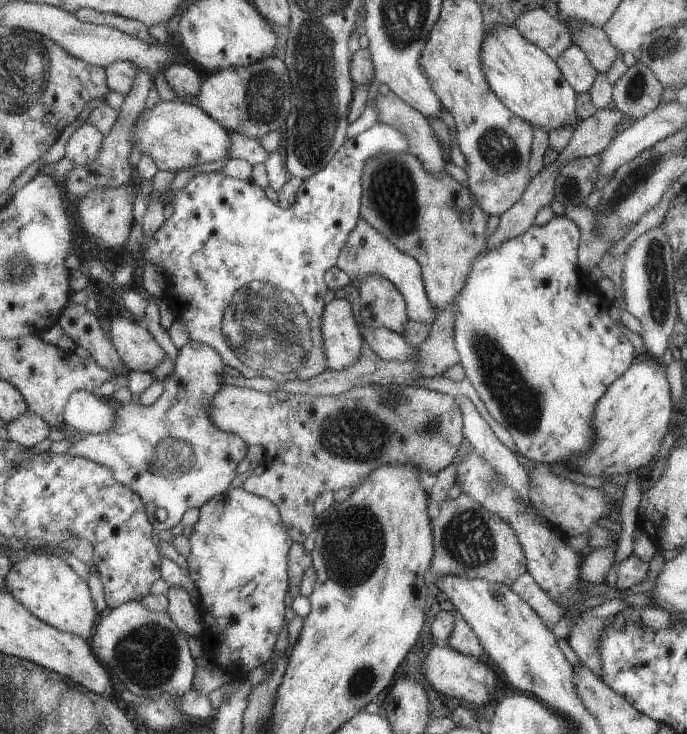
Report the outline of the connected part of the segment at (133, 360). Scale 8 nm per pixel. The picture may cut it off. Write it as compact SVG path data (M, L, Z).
M126 317L109 318L107 336L127 369L151 372L164 361L163 350L142 323Z

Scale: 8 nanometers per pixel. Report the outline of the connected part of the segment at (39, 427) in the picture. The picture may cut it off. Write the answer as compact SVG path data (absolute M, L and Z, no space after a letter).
M28 412L13 421L5 422L5 428L2 431L5 438L18 442L21 446L29 449L38 442L45 440L48 434L49 425L45 419Z

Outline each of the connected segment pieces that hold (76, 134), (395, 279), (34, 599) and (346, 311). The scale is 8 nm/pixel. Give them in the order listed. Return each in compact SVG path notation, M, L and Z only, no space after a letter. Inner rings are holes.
M83 122L68 136L64 156L71 160L74 166L85 164L95 158L103 137L104 134L99 130Z
M360 219L352 232L349 233L348 240L345 241L337 257L337 268L345 272L349 279L363 278L363 276L367 276L367 274L375 274L380 275L381 278L387 278L403 295L404 301L407 303L409 321L431 326L440 313L440 311L433 306L427 296L427 292L424 290L420 263L404 252L397 250L395 245L390 243L380 231L369 226L369 223L363 219Z
M43 551L27 554L18 562L11 563L11 568L4 578L8 584L7 592L41 619L41 622L88 641L87 636L91 634L95 622L95 606L89 598L87 584L61 560L61 557Z
M335 299L324 308L322 335L328 360L327 368L341 370L357 360L363 336L351 313L351 306L345 299Z

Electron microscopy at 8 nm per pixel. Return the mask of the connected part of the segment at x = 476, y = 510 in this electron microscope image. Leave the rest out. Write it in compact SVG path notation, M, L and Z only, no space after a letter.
M461 494L455 499L446 498L438 506L439 514L432 520L432 545L435 552L432 556L432 570L435 578L443 576L461 576L467 580L486 580L493 584L505 584L510 586L516 578L526 571L526 560L523 550L515 538L515 532L509 524L497 518L495 514L489 514L481 504L469 498L466 494Z

